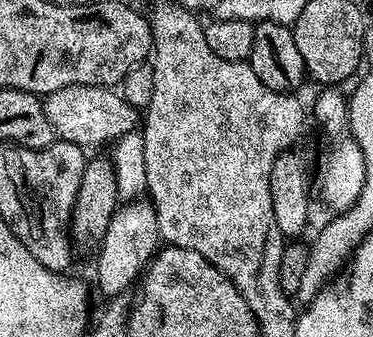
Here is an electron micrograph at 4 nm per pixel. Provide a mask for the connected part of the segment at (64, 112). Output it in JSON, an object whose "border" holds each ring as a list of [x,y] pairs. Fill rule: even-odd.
{"border":[[[74,85],[53,91],[46,94],[43,106],[49,123],[53,123],[56,138],[82,145],[87,151],[94,145],[110,146],[125,134],[136,132],[141,121],[138,108],[131,106],[119,91],[102,85]]]}

